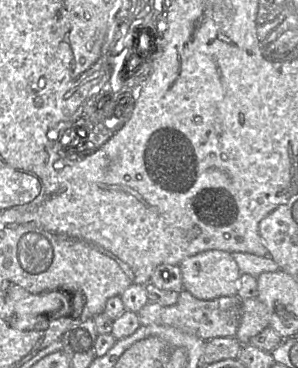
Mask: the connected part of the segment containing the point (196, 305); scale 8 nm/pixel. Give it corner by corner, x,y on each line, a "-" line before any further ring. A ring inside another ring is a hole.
182,289
174,305
161,306
148,302
137,312
137,315
141,326
170,326
203,341
214,338
232,338
236,336
240,322
241,300
237,295
214,300
199,300

